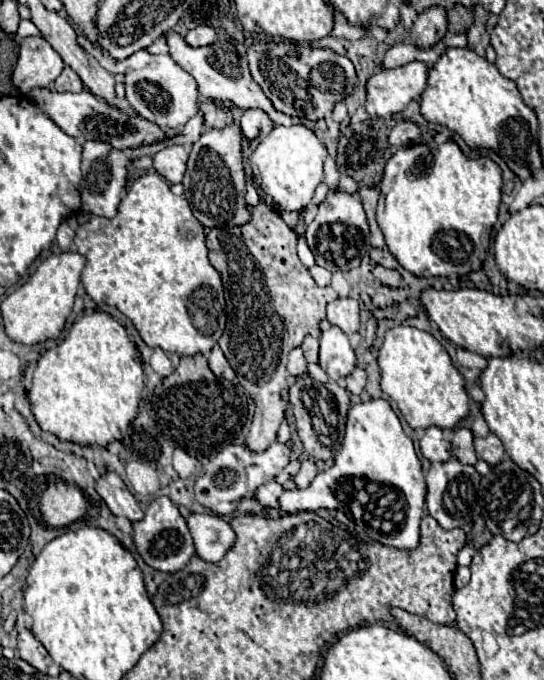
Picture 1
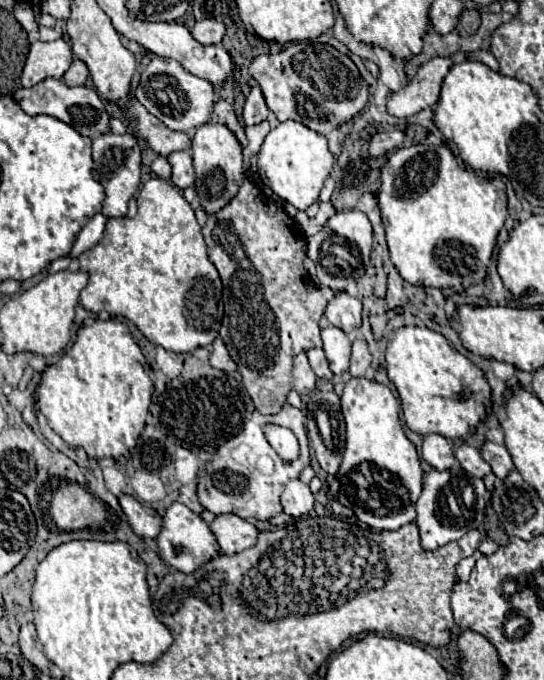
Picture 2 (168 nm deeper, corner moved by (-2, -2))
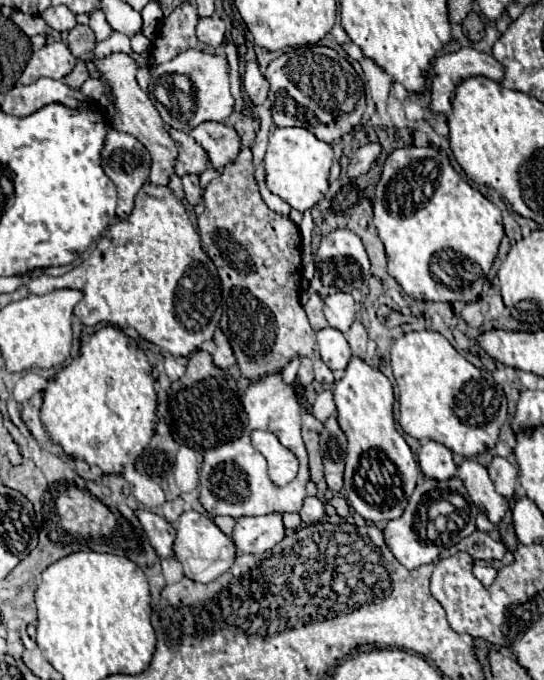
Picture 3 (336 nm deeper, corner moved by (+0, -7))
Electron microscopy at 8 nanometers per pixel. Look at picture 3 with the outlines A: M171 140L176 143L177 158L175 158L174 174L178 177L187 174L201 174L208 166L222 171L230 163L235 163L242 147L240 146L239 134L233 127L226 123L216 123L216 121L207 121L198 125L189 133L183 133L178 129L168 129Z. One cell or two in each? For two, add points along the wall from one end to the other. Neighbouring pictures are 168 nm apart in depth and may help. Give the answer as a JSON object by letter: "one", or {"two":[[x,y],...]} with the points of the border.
{"A":{"two":[[188,133],[204,150],[208,165]]}}

